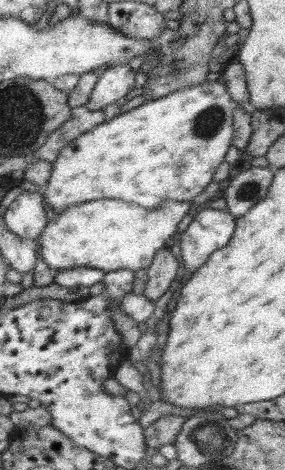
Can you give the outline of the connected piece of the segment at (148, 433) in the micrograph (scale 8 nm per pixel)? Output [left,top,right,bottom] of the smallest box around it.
[143,415,186,452]

